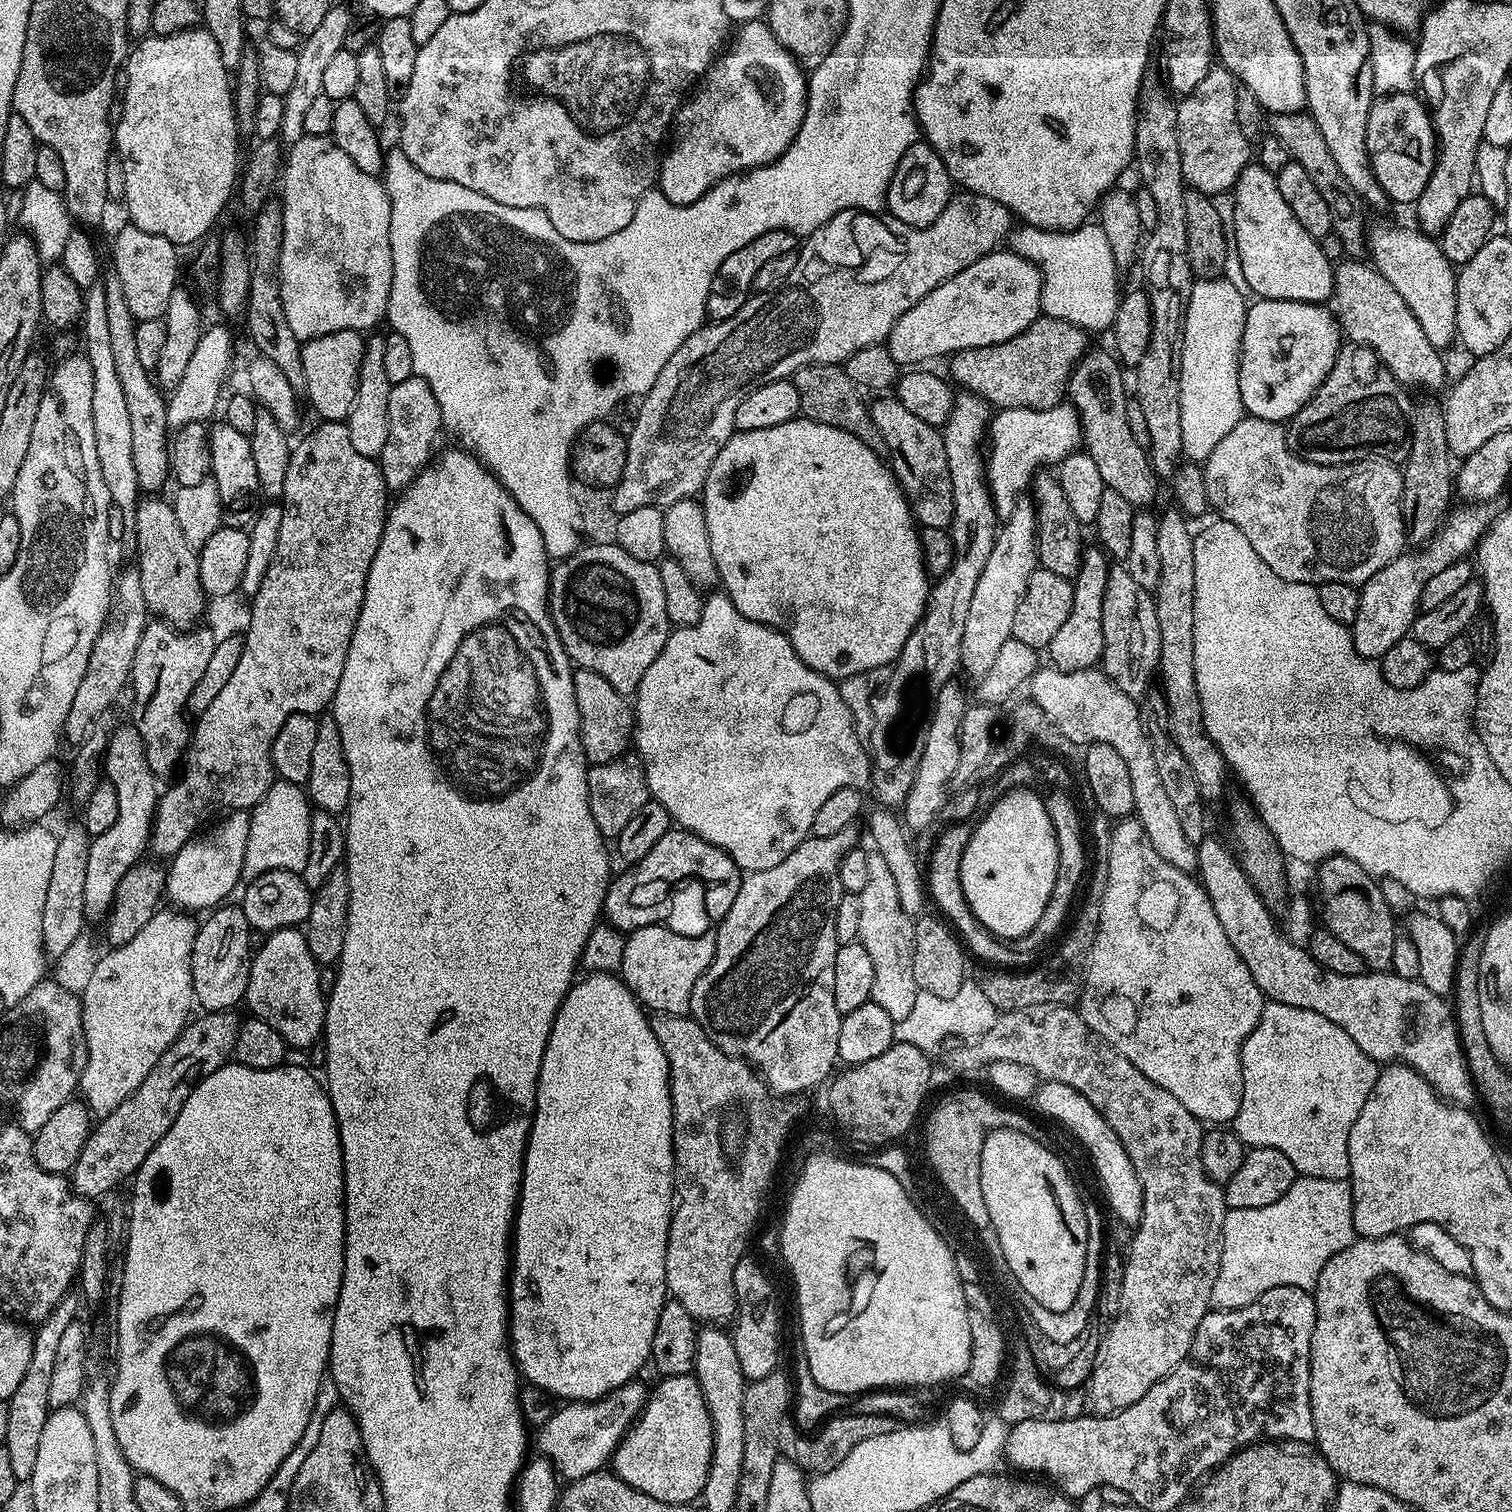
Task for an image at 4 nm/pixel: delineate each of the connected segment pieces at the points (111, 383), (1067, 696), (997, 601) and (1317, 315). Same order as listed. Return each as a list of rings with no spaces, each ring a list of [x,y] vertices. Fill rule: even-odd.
[[[103,281],[85,291],[82,325],[84,324],[84,355],[94,374],[91,386],[91,418],[94,421],[94,442],[98,460],[101,463],[102,478],[106,481],[106,490],[110,490],[112,503],[122,514],[122,526],[125,537],[136,534],[136,506],[142,498],[142,489],[138,482],[131,449],[130,414],[127,413],[126,396],[122,382],[118,380],[115,369],[114,353],[111,351],[110,329],[107,325],[106,290]]]
[[[1051,666],[1041,667],[1030,681],[1030,700],[1042,708],[1042,713],[1070,742],[1079,746],[1105,744],[1118,750],[1126,770],[1130,772],[1130,787],[1134,789],[1134,816],[1139,820],[1146,838],[1170,866],[1180,868],[1189,874],[1196,872],[1197,845],[1182,834],[1174,806],[1162,787],[1162,778],[1158,778],[1158,762],[1154,758],[1152,743],[1140,721],[1137,701],[1132,700],[1103,671],[1087,668],[1077,672],[1060,672]]]
[[[1022,498],[999,525],[994,550],[990,550],[990,558],[978,578],[978,587],[974,589],[974,598],[970,601],[970,615],[966,618],[966,634],[962,638],[960,651],[960,668],[966,675],[973,678],[983,676],[994,658],[998,658],[1002,642],[1013,639],[1011,627],[1014,614],[1037,567],[1036,510],[1031,499]]]
[[[1257,299],[1249,307],[1244,323],[1244,337],[1240,339],[1240,373],[1238,390],[1242,394],[1245,413],[1254,418],[1287,422],[1322,386],[1326,374],[1336,361],[1342,347],[1342,333],[1339,323],[1324,304],[1307,304],[1297,300]]]

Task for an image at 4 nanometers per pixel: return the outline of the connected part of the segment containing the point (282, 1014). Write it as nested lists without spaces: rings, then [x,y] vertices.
[[[299,927],[269,932],[261,948],[255,949],[244,1000],[253,1017],[274,1026],[292,1048],[308,1048],[321,1039],[324,1030],[325,989],[320,989],[321,965],[310,954],[308,940]]]

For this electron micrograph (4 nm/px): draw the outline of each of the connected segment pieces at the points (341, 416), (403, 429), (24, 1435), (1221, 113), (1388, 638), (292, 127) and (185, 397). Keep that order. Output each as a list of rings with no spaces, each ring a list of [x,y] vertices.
[[[355,328],[338,330],[334,334],[305,340],[302,344],[303,391],[321,421],[347,421],[354,394],[358,390],[358,370],[362,366],[365,337]]]
[[[414,374],[406,378],[406,382],[392,385],[390,406],[386,406],[386,418],[386,446],[382,446],[378,463],[389,490],[403,490],[430,463],[430,457],[433,455],[432,443],[435,442],[436,435],[442,432],[440,407],[430,386],[421,376]]]
[[[68,1294],[59,1300],[51,1314],[45,1320],[39,1321],[32,1337],[33,1352],[30,1354],[29,1366],[26,1368],[18,1388],[6,1401],[9,1410],[5,1440],[2,1447],[10,1454],[10,1463],[14,1469],[17,1481],[31,1481],[34,1474],[34,1462],[38,1462],[38,1441],[42,1438],[42,1426],[46,1424],[49,1414],[48,1399],[50,1398],[50,1373],[54,1371],[54,1357],[58,1350],[58,1341],[62,1338],[66,1326],[77,1319],[76,1300]]]
[[[1223,66],[1209,68],[1206,78],[1190,90],[1190,94],[1182,97],[1176,104],[1178,118],[1178,150],[1181,154],[1182,174],[1185,185],[1191,191],[1200,192],[1204,196],[1214,197],[1220,192],[1235,189],[1240,172],[1250,163],[1254,156],[1254,148],[1248,145],[1248,136],[1240,129],[1240,120],[1236,117],[1236,88],[1238,81],[1232,71]]]
[[[1472,502],[1460,507],[1464,508],[1453,507],[1444,516],[1440,527],[1423,546],[1401,552],[1359,589],[1360,605],[1350,631],[1354,650],[1358,650],[1358,654],[1365,660],[1379,661],[1380,657],[1386,654],[1386,650],[1394,646],[1394,642],[1405,639],[1411,633],[1412,623],[1418,615],[1424,584],[1430,582],[1434,574],[1446,570],[1446,566],[1456,560],[1465,559],[1493,522],[1494,516],[1493,513],[1488,513],[1487,503]]]
[[[340,6],[332,7],[322,18],[322,23],[316,27],[314,34],[303,37],[298,49],[298,67],[296,68],[296,81],[286,90],[284,109],[282,110],[282,126],[280,127],[279,141],[281,145],[291,146],[297,144],[304,137],[304,119],[309,107],[322,94],[322,78],[326,65],[334,59],[334,54],[344,48],[346,32],[353,26],[354,17]]]
[[[216,324],[212,329],[201,331],[200,341],[186,365],[186,374],[171,389],[168,401],[168,427],[177,430],[191,424],[207,421],[208,415],[221,403],[220,391],[224,388],[224,375],[232,364],[232,332]]]

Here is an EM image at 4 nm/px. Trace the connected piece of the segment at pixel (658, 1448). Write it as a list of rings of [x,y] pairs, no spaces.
[[[692,1374],[687,1376],[665,1376],[661,1384],[651,1389],[650,1395],[635,1424],[628,1430],[628,1435],[621,1440],[610,1461],[611,1471],[634,1490],[658,1498],[658,1502],[691,1505],[692,1499],[699,1497],[706,1486],[707,1472],[711,1466],[712,1424],[707,1404],[703,1400],[699,1382]]]

